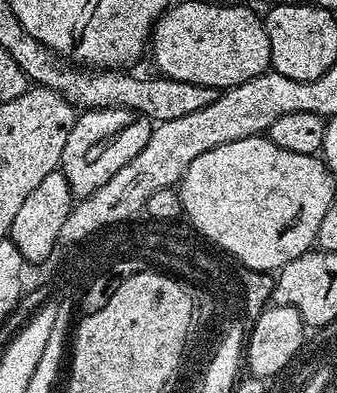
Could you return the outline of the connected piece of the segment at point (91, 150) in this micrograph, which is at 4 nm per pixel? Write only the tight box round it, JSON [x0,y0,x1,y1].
[60,109,152,199]

